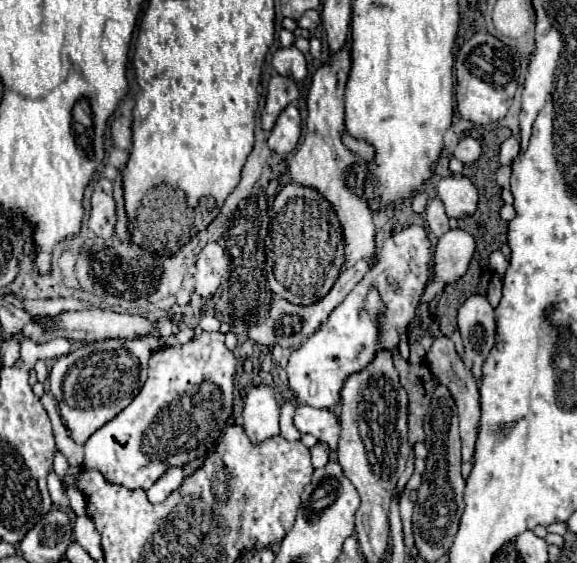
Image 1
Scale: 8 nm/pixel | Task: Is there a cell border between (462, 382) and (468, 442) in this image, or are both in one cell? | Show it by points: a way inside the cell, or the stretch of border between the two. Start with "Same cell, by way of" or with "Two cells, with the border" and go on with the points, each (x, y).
Same cell, by way of (465, 394), (468, 411)

